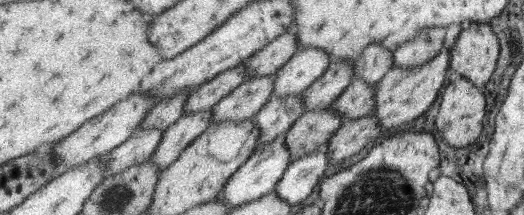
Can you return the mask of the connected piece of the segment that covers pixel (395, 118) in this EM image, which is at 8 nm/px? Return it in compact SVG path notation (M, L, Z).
M444 45L443 50L439 53L439 56L435 58L435 60L431 60L429 64L425 66L419 66L419 68L411 68L405 70L405 68L399 68L398 66L394 66L387 76L377 84L376 91L376 109L373 113L377 113L377 118L379 118L379 122L381 122L382 134L393 134L392 131L399 131L399 128L403 127L405 123L415 122L417 119L423 119L425 115L423 113L427 113L429 109L431 109L431 105L437 101L437 97L439 97L439 93L443 90L443 85L449 82L451 79L449 75L452 74L451 67L451 49L454 48L454 45L449 48L447 45Z

